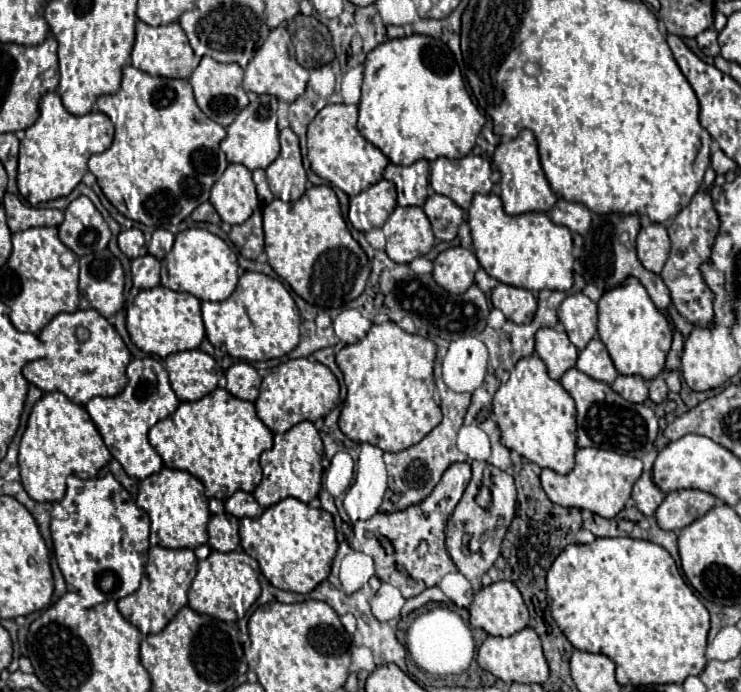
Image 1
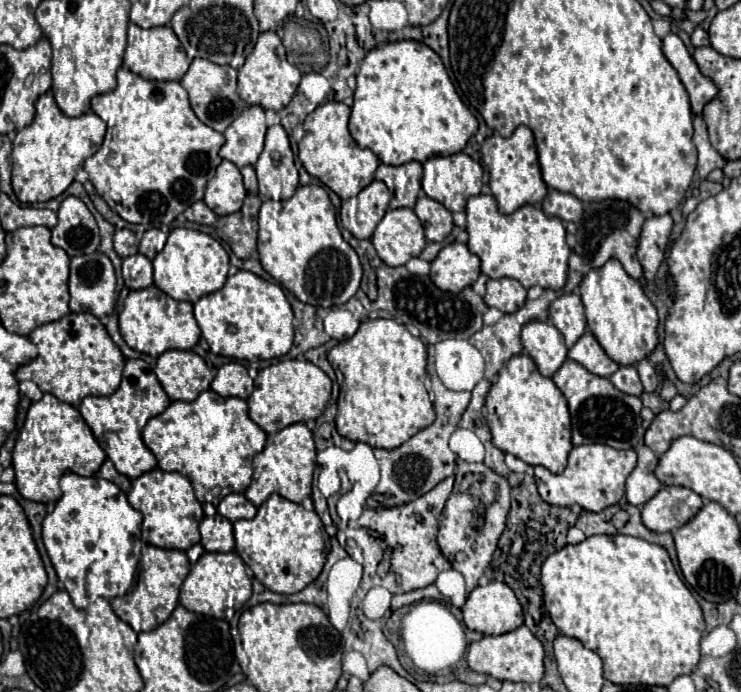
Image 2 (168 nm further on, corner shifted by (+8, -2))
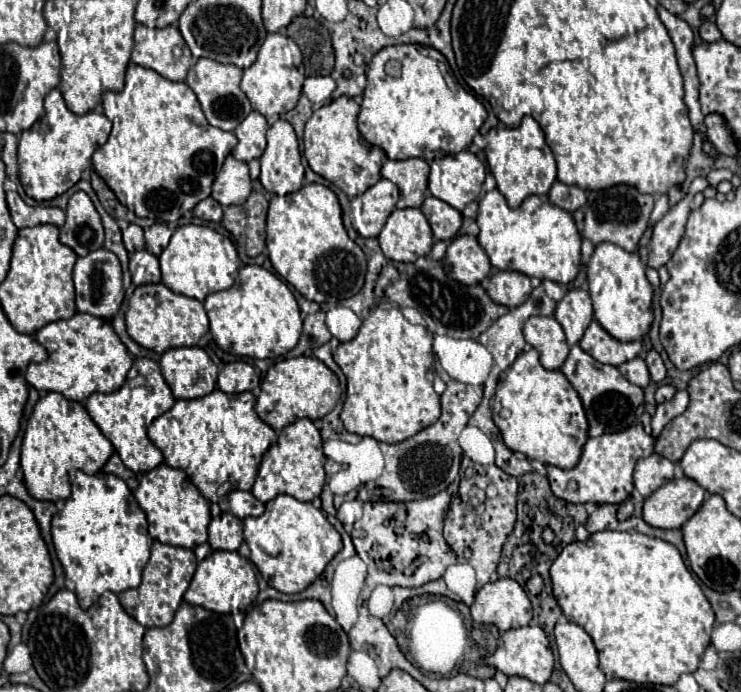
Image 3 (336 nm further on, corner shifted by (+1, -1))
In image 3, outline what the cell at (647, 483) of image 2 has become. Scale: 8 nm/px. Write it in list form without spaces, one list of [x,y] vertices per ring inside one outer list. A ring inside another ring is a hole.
[[[659,453],[639,459],[639,463],[635,465],[635,473],[633,473],[635,489],[643,497],[649,497],[663,483],[667,483],[671,477],[673,477],[673,463]]]

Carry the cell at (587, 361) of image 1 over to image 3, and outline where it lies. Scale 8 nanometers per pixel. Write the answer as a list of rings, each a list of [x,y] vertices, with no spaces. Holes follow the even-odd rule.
[[[595,319],[587,327],[583,339],[579,341],[583,351],[587,351],[595,361],[599,363],[609,363],[609,365],[621,365],[625,361],[631,361],[639,355],[641,351],[641,341],[631,341],[631,343],[621,343],[615,337],[611,337]]]

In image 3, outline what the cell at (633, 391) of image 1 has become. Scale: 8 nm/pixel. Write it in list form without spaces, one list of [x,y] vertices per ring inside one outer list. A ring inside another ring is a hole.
[[[635,357],[631,361],[625,361],[619,365],[619,371],[623,373],[623,377],[627,377],[631,383],[639,385],[639,387],[647,387],[649,385],[649,371],[647,365],[641,357]]]

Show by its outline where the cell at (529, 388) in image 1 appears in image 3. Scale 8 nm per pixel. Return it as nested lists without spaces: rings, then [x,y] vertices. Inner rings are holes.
[[[535,349],[521,353],[507,369],[507,377],[497,385],[493,421],[511,451],[521,451],[529,459],[561,469],[577,465],[583,445],[589,439],[589,423],[579,393],[561,371],[547,371],[539,363],[539,353]]]

